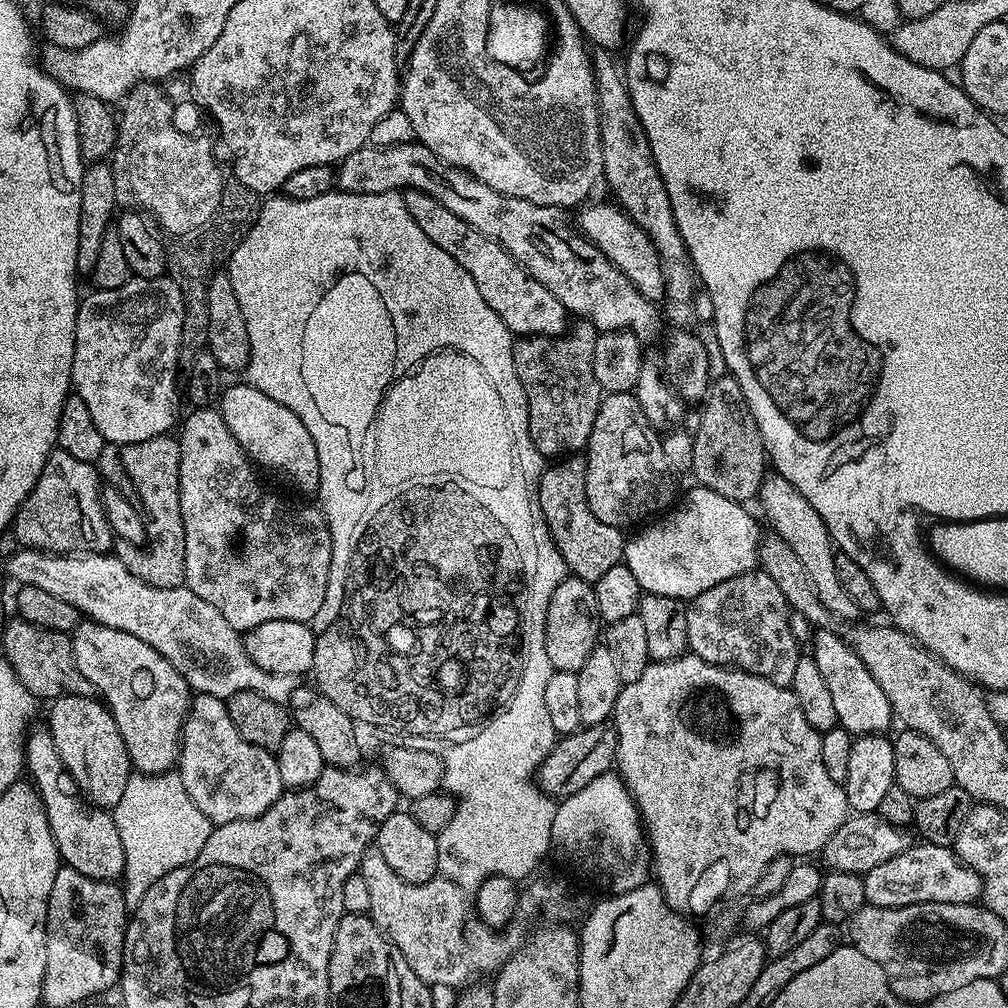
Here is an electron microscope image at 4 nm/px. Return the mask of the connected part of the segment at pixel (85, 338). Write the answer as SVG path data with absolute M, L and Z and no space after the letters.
M167 275L153 280L130 278L114 290L92 290L76 309L76 341L72 363L72 388L86 402L98 434L110 444L146 442L146 438L173 431L182 396L176 393L178 352L182 342L184 295Z

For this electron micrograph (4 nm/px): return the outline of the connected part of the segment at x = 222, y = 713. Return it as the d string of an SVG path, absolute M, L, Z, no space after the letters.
M204 693L195 695L189 705L181 732L177 769L191 801L213 825L257 817L285 789L275 755L247 742L232 722L225 701Z

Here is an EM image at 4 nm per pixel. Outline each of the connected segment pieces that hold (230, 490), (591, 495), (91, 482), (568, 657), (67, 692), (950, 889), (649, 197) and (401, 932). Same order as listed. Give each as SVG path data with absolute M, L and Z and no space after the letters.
M215 407L192 408L189 416L183 420L178 428L178 439L180 441L180 469L178 470L178 486L180 487L180 505L182 506L182 524L186 530L186 570L184 571L184 584L202 602L210 602L230 626L234 626L237 632L243 634L249 632L254 626L262 626L262 622L274 622L275 620L303 620L311 622L314 614L318 614L322 607L322 600L326 598L326 586L330 578L330 554L331 538L330 530L327 528L326 518L319 507L307 508L304 504L287 504L280 496L267 492L260 485L256 477L257 469L253 461L248 459L247 452L243 446L230 434L230 426L222 418L222 414Z
M607 393L601 399L586 449L586 502L590 502L594 518L621 530L628 530L631 524L639 525L673 507L676 480L677 473L662 455L661 433L650 426L635 395Z
M53 450L46 462L43 474L38 478L34 490L16 511L14 531L17 545L34 548L41 552L108 552L113 547L114 537L106 522L104 507L100 501L102 477L95 463L87 464L82 458Z
M569 575L550 594L550 602L546 606L546 654L550 658L553 669L558 672L579 672L582 662L597 648L602 636L602 621L598 614L598 598L595 587L589 581Z
M19 618L4 628L3 659L18 674L22 686L30 690L41 701L51 702L63 696L92 696L90 682L86 682L82 670L76 668L72 661L72 637L67 632L46 630L42 626L34 626Z
M927 842L913 843L902 854L894 854L887 862L878 862L874 870L863 873L864 899L879 908L914 906L926 902L975 904L981 899L984 884L980 875L963 864L951 847L943 848Z
M596 48L591 53L592 73L596 79L596 97L598 98L598 130L602 138L602 180L612 191L611 199L636 225L646 233L650 242L654 242L654 250L660 259L660 267L664 269L664 295L662 300L662 316L669 320L672 326L688 326L692 320L692 299L698 292L698 277L692 267L692 260L688 257L686 242L682 242L682 234L674 222L674 210L670 206L670 198L666 194L666 186L658 174L658 166L652 157L646 134L642 130L642 122L632 105L628 93L628 82L624 78L621 65L616 65L616 60L607 48Z
M369 846L364 851L364 857L360 863L358 875L366 881L366 887L368 887L368 891L370 893L370 915L372 921L384 931L384 937L387 938L387 940L389 940L402 955L404 955L406 962L410 966L410 970L414 970L414 974L418 974L418 978L422 978L425 984L431 986L437 983L439 985L452 986L457 990L463 989L465 986L471 986L477 983L477 981L481 978L488 978L499 972L503 964L508 961L509 956L512 955L514 945L512 945L511 942L504 937L505 933L503 931L495 928L488 928L487 925L483 924L479 918L471 918L472 920L468 920L468 912L470 916L469 897L466 895L464 889L456 885L453 880L437 878L430 882L422 882L421 884L408 884L402 878L398 878L398 874L394 874L394 870L390 870L390 865L386 863L386 858L382 858L382 854L377 850L377 848L375 848L375 846Z

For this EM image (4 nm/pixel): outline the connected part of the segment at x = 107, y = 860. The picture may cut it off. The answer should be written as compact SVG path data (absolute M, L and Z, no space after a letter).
M47 730L33 731L24 746L27 775L44 804L44 813L60 851L60 859L67 867L78 870L95 880L119 881L124 874L124 851L118 838L118 828L112 812L87 803L78 794L72 775L66 770L62 758Z

